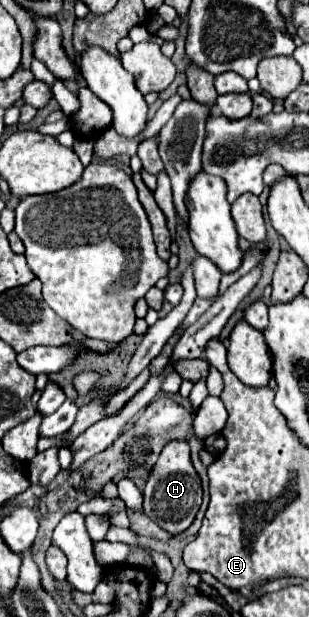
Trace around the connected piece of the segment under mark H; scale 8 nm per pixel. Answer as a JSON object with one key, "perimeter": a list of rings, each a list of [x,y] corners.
{"perimeter":[[[188,442],[166,444],[164,450],[160,452],[160,458],[154,464],[150,478],[146,482],[146,488],[144,488],[144,512],[146,512],[146,516],[152,518],[166,532],[176,536],[192,524],[200,504],[202,504],[202,484],[200,484],[198,472],[192,466]]]}

